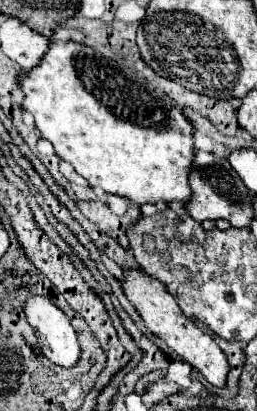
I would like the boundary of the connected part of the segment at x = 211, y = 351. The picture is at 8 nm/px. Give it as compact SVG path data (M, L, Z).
M126 270L126 278L120 280L122 288L128 296L128 300L136 306L136 310L140 312L146 328L162 338L174 352L178 352L192 368L196 368L198 372L202 372L202 376L216 388L224 388L226 386L226 378L230 372L230 364L228 358L224 356L224 352L218 348L216 340L206 334L200 326L196 326L194 320L186 318L180 312L180 306L176 304L174 296L170 296L170 292L166 292L166 286L160 280L150 278L148 274L142 274L138 270Z

